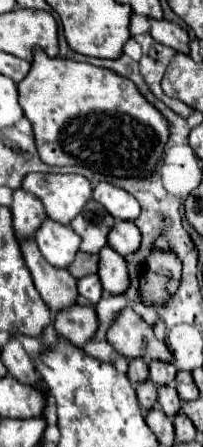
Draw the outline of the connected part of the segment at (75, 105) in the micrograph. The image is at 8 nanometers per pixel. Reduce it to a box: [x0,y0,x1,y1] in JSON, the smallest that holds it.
[18,47,170,177]

